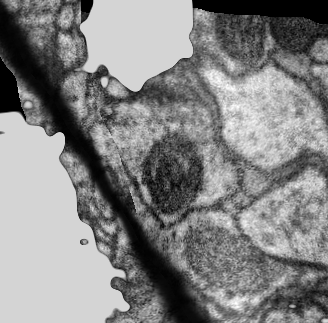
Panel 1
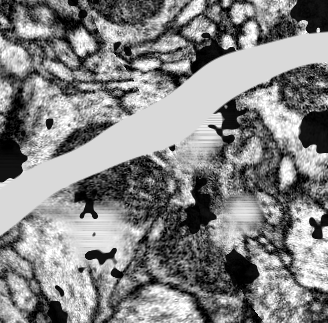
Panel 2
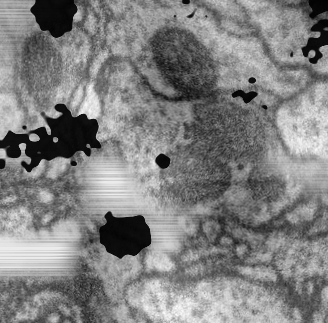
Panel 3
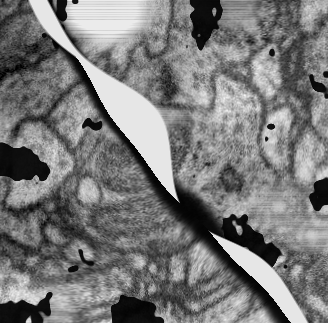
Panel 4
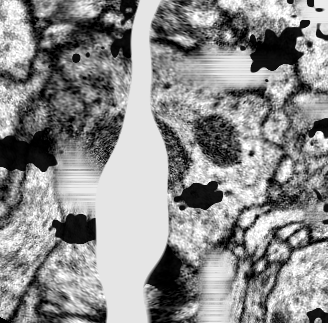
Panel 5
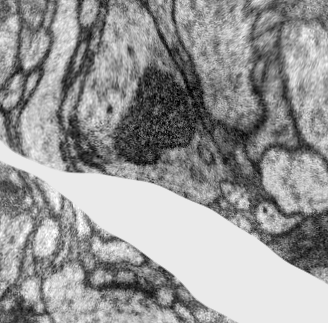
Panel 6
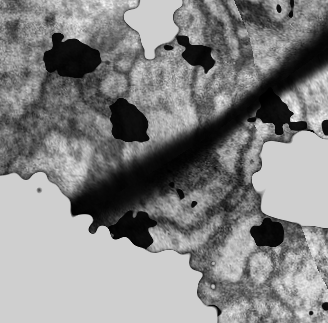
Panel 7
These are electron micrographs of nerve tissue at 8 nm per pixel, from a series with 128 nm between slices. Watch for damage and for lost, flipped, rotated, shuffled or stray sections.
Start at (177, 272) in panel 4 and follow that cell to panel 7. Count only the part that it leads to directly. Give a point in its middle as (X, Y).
(165, 244)

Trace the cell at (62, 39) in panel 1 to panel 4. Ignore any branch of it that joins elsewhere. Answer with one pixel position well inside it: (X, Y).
(268, 80)

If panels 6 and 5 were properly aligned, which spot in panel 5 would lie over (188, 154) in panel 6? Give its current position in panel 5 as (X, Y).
(160, 113)

